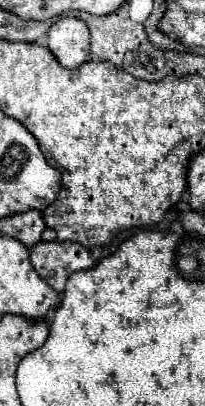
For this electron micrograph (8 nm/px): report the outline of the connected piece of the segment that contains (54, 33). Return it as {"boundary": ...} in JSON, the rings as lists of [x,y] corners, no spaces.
{"boundary":[[[60,18],[48,30],[48,48],[64,68],[78,68],[90,58],[90,30],[80,18]]]}

